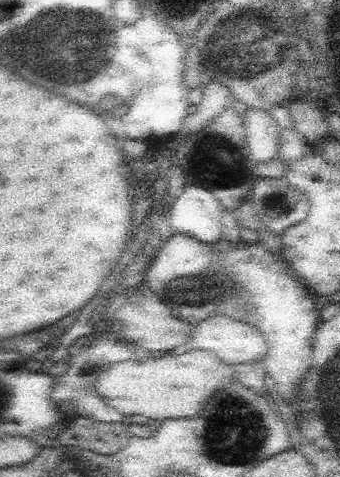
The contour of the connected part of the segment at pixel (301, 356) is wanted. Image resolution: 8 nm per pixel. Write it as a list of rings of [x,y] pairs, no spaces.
[[[174,233],[152,259],[146,271],[145,282],[162,297],[173,314],[184,322],[195,325],[208,316],[222,313],[255,324],[267,340],[267,355],[264,355],[261,364],[266,367],[274,394],[288,403],[296,414],[300,408],[298,391],[313,359],[315,332],[321,322],[321,304],[282,252],[269,251],[260,240],[250,245],[236,235],[223,236],[217,245],[211,245],[199,241],[191,234]]]

